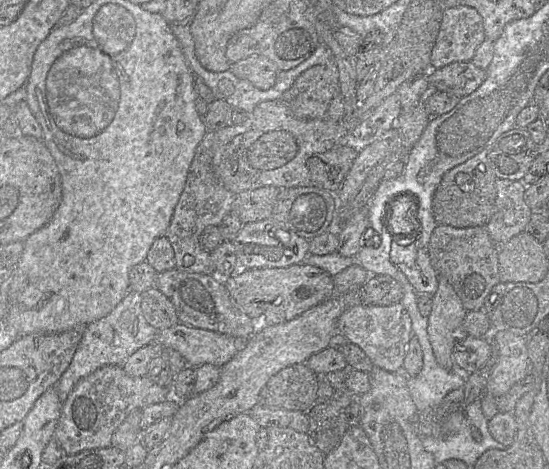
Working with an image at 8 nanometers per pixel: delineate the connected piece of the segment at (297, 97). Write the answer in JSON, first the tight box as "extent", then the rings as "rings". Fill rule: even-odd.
{"extent":[281,57,340,119],"rings":[[[333,57],[301,73],[281,100],[300,119],[327,116],[331,101],[340,93],[339,70]]]}

